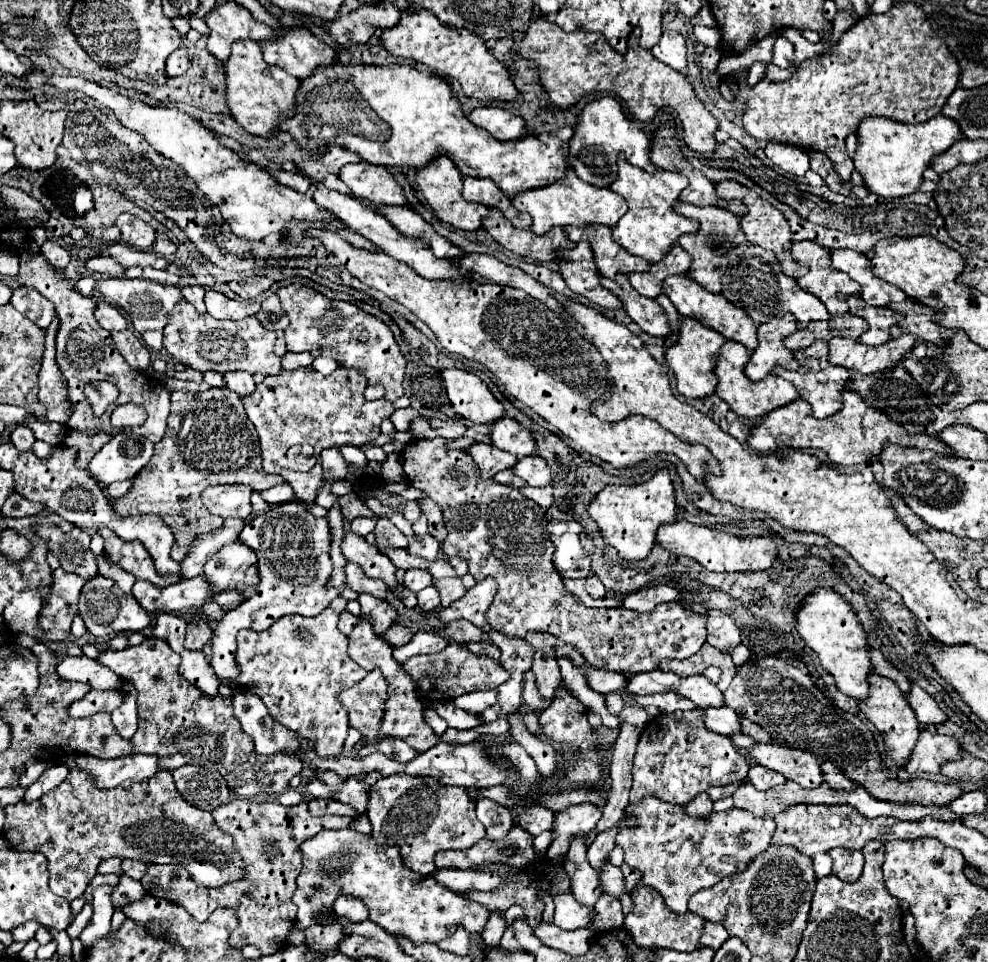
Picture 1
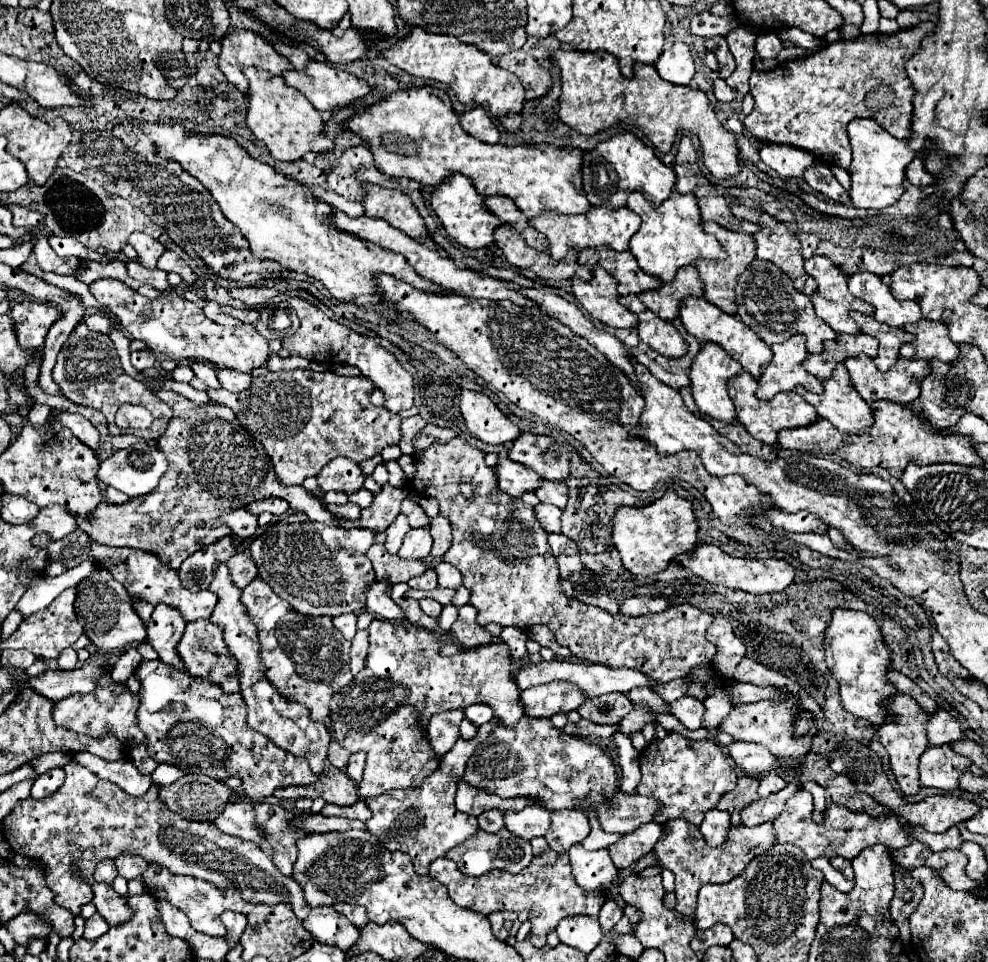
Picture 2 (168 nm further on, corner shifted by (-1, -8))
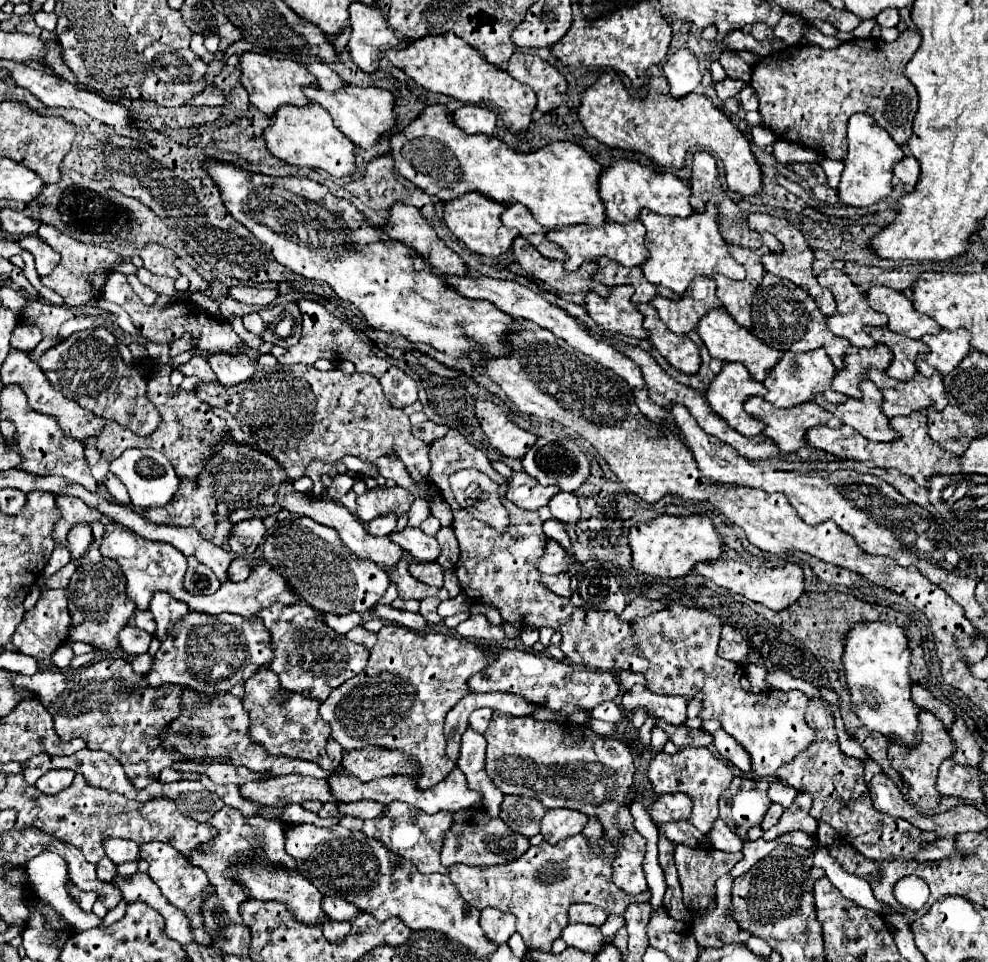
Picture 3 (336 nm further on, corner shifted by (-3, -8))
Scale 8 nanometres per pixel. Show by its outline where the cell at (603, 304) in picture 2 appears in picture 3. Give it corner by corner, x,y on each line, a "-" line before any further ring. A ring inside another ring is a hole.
632,285
610,287
608,297
600,297
594,291
586,293
588,315
608,333
630,335
636,339
648,339
648,331
642,327
642,313
630,301
634,293

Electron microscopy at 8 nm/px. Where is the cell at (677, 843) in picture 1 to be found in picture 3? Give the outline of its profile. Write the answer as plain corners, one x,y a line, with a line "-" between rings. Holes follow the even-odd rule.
678,843
674,849
674,861
676,861
676,869
678,869
678,877
680,877
680,885
684,891
684,905
690,911
700,911
704,909
712,895
714,895
714,883
718,877
730,873
730,869
742,859
742,853
724,853
718,849
692,849
688,845

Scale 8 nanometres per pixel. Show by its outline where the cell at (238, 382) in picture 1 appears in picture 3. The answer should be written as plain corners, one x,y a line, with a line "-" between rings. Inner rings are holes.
214,353
208,357
208,363
222,387
234,387
236,383
246,381
254,373
254,363
246,353
242,355

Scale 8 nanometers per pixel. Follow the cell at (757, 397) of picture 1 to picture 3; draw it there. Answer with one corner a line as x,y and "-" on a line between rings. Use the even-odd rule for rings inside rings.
748,397
744,401
744,409
750,417
754,419
760,419
766,427
762,431
762,435
768,435
776,447
782,451
782,453
796,453
800,447
806,445
804,441
804,431
810,429
810,427
816,427
816,425
824,425
824,427
840,427
842,421
838,417
834,417
832,413
820,409
814,401
808,401
808,403
800,403
796,407
786,407
786,409
780,409
780,407
772,407
772,403
764,401
762,397

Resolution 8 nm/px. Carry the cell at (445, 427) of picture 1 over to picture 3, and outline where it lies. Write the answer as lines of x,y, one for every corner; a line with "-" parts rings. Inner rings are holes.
426,421
426,423
420,423
420,425
414,425
414,427
412,427
412,433
414,433
418,439
422,439
424,443
432,443
434,439
442,437
446,431
448,431
446,425
436,425
436,423
432,423
432,421

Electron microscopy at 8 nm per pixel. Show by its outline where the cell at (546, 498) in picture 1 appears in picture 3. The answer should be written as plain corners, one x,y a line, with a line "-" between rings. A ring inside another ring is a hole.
548,519
548,521
542,523
542,527
544,527
544,533
546,533
550,539
558,541
568,553
572,553
570,537
568,537
568,533
566,533
566,529
564,529
564,523
560,523
558,519

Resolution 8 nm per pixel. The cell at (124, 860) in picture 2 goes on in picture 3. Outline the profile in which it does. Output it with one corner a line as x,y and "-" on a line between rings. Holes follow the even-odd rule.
108,839
108,843
104,841
104,849
114,865
122,865
126,861
140,861
140,847
132,841

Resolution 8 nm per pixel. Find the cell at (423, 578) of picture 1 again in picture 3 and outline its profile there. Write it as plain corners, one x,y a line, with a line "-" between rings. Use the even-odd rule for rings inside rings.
436,561
410,563
410,575
430,587
442,587
442,581
444,581
444,569

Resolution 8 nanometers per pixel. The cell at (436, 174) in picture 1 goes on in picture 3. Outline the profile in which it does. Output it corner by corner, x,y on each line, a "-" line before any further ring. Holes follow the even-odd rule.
468,193
468,195
460,195
460,199
452,199
448,203
444,203
444,221
448,225
448,229
474,253
480,255
490,255
490,257
498,257
502,253
506,253
514,241
514,237
518,235
516,229
508,229
500,223
500,213
504,211
504,205
500,203
492,203
488,199
484,199
484,195
478,193

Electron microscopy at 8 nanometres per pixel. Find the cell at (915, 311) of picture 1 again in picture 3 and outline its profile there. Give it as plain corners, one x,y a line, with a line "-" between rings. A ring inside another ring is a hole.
956,329
956,331
940,331
936,335
924,335
922,341
930,347
928,353
920,355
920,359
916,359
916,369
922,375
932,375
934,371
938,373
950,373
968,353
970,353
970,331
968,329

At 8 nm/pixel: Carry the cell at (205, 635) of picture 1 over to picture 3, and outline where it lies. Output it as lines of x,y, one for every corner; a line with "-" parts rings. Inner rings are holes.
190,611
182,621
170,627
168,639
154,655
152,669
146,675
148,685
160,687
160,683
174,683
202,693
230,691
236,683
244,683
252,677
258,667
270,665
272,651
268,637
270,633
260,619
250,621
232,613
204,615

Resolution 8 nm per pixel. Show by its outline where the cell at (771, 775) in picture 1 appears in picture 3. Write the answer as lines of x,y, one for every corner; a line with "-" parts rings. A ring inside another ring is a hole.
774,779
774,781
770,783
770,787
768,787
768,797
770,797
770,801
780,803
782,807
788,807
788,805
794,801
796,795
798,795
798,791
796,791
794,787
788,787
788,785
780,783
778,779

